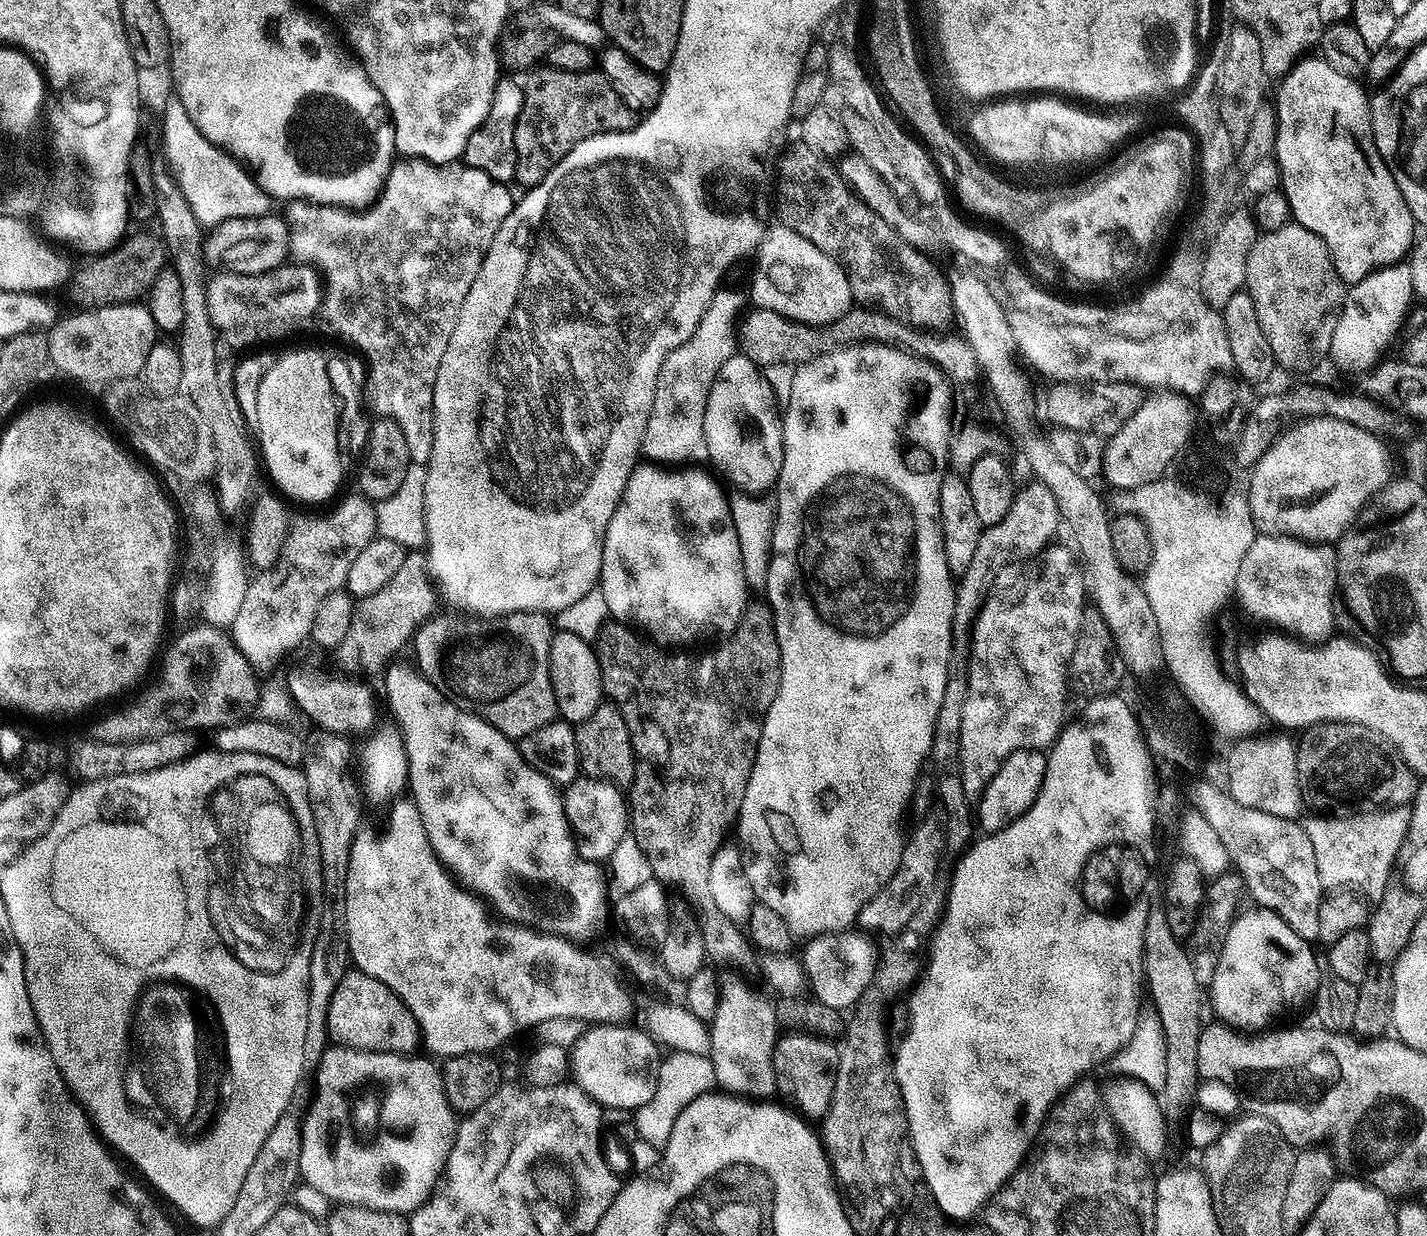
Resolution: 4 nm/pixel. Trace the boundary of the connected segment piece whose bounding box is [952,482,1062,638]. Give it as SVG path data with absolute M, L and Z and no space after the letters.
M1032 483L1022 488L1022 496L1028 500L1023 498L1013 500L1010 510L1006 510L1006 518L1002 518L1002 522L987 525L982 538L978 538L978 547L974 550L974 562L970 562L970 566L964 571L964 575L959 577L956 584L953 637L969 635L976 621L976 615L984 604L985 593L993 587L992 579L995 578L996 572L1002 571L1007 564L1012 564L1015 560L1026 562L1039 555L1053 543L1052 535L1062 528L1058 502L1052 499L1052 491L1045 484Z

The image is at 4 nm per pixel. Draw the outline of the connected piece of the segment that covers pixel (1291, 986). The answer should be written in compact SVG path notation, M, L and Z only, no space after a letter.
M1259 906L1241 911L1228 931L1223 933L1224 945L1218 948L1217 968L1213 982L1212 1008L1228 1027L1237 1030L1264 1030L1287 1004L1304 1004L1313 999L1322 979L1322 964L1308 953L1309 941L1295 936L1270 910Z

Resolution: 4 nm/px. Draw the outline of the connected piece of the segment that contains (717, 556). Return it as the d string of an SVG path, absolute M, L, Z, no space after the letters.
M644 462L630 474L630 482L622 494L620 505L614 510L614 518L610 518L610 526L606 526L606 538L602 546L602 566L600 567L600 579L598 581L598 591L604 596L609 617L615 623L627 624L643 633L649 641L660 646L671 646L676 650L687 649L684 648L687 644L696 644L699 640L712 640L715 636L730 637L740 625L740 619L744 617L750 604L748 601L750 589L742 570L740 547L738 546L736 531L732 525L729 501L726 496L724 500L723 490L706 473L684 471L688 470L661 470L651 463Z

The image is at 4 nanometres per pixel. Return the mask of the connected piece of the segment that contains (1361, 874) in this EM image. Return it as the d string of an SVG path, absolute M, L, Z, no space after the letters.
M1405 806L1403 808L1389 808L1387 810L1377 810L1367 814L1357 814L1354 816L1346 816L1343 818L1312 818L1316 820L1307 821L1306 827L1308 829L1308 837L1310 842L1314 842L1314 858L1318 862L1318 878L1325 889L1335 890L1337 888L1350 888L1354 892L1359 892L1365 898L1378 898L1386 890L1388 879L1392 876L1392 869L1396 866L1396 859L1400 853L1402 842L1406 838L1406 830L1410 826L1411 807Z

